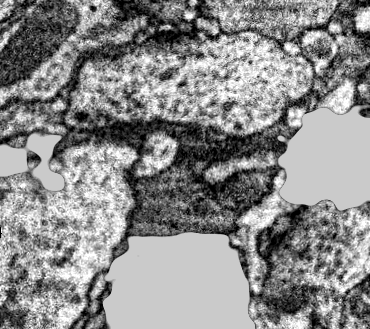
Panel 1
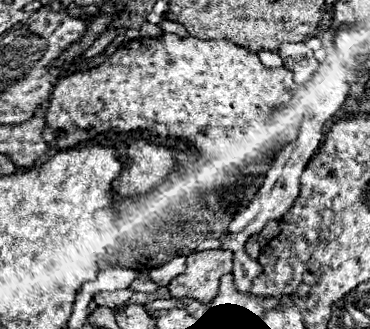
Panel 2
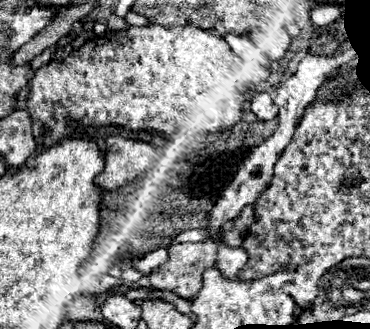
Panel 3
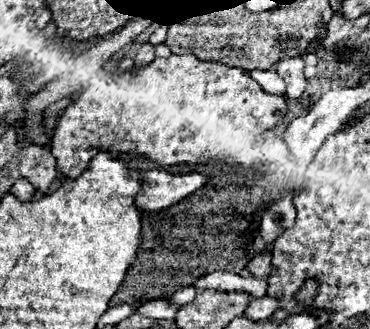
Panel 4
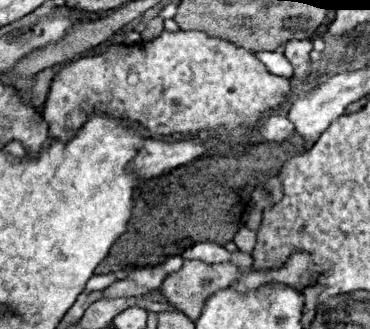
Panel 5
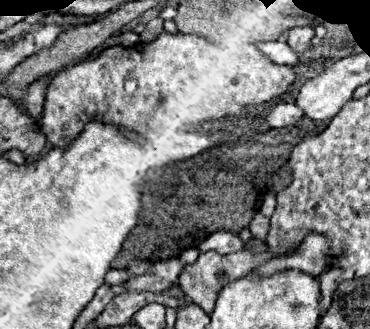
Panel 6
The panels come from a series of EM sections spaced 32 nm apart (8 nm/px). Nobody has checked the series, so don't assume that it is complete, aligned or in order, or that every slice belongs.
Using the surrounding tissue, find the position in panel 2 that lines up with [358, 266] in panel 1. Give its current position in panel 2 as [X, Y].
[343, 278]

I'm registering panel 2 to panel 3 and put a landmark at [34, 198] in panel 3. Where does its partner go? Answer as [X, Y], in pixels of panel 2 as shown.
[47, 193]

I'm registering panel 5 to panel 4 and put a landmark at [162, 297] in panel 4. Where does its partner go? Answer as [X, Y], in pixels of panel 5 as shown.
[147, 267]

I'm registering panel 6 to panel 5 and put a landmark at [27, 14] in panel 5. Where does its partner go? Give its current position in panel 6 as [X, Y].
[18, 22]

